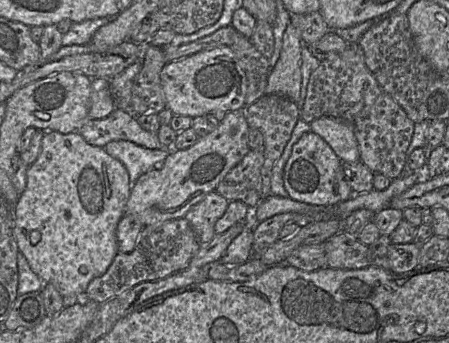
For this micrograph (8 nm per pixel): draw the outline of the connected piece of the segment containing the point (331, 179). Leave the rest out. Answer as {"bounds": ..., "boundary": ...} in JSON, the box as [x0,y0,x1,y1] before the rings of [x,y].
{"bounds":[284,133,354,206],"boundary":[[[305,133],[293,146],[291,155],[284,167],[284,187],[288,196],[296,201],[311,205],[337,206],[349,200],[354,192],[346,179],[342,160],[329,144],[318,134]]]}

